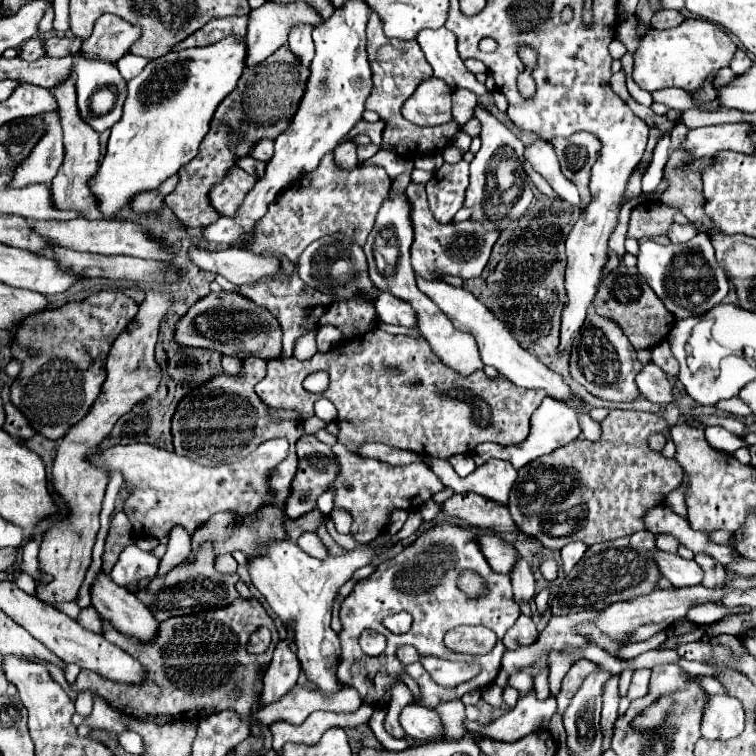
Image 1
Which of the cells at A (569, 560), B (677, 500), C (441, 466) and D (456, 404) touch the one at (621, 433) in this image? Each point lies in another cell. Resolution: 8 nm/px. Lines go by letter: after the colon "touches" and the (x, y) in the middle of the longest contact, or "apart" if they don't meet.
A: touches (571, 542)
B: touches (674, 489)
C: touches (512, 487)
D: apart

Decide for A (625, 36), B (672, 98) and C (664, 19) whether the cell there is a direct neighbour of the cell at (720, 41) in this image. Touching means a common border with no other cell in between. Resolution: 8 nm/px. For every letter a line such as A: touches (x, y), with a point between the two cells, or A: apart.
A: touches (639, 45)
B: touches (671, 87)
C: touches (668, 28)

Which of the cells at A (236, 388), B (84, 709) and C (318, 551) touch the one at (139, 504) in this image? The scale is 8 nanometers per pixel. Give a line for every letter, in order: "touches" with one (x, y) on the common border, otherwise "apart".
A: touches (245, 456)
B: apart
C: apart

